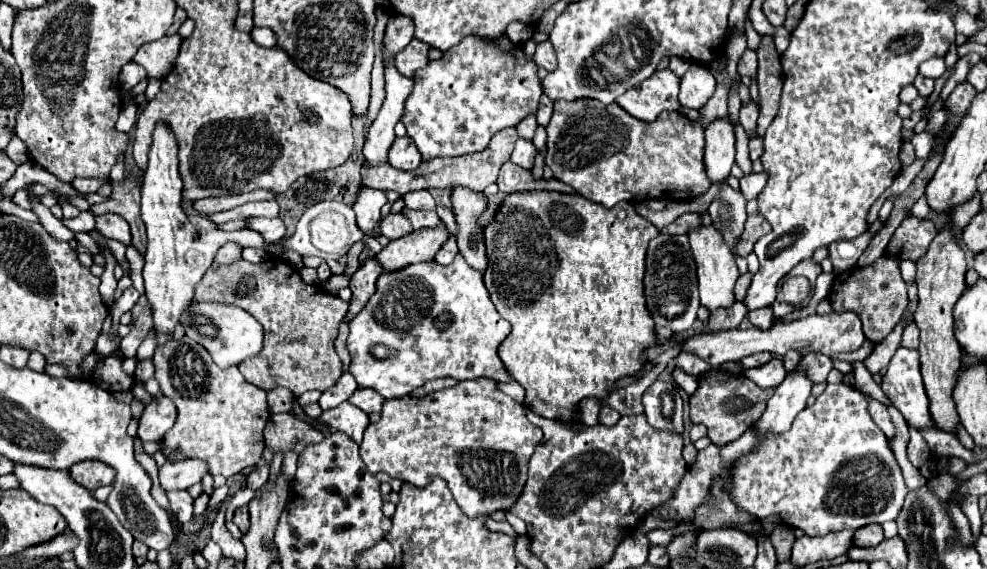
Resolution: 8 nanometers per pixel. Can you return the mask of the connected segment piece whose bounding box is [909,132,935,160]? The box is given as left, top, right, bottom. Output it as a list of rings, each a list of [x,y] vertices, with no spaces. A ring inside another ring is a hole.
[[[915,134],[909,142],[915,146],[915,156],[917,160],[923,160],[929,156],[929,150],[931,150],[931,144],[933,144],[933,134]]]

